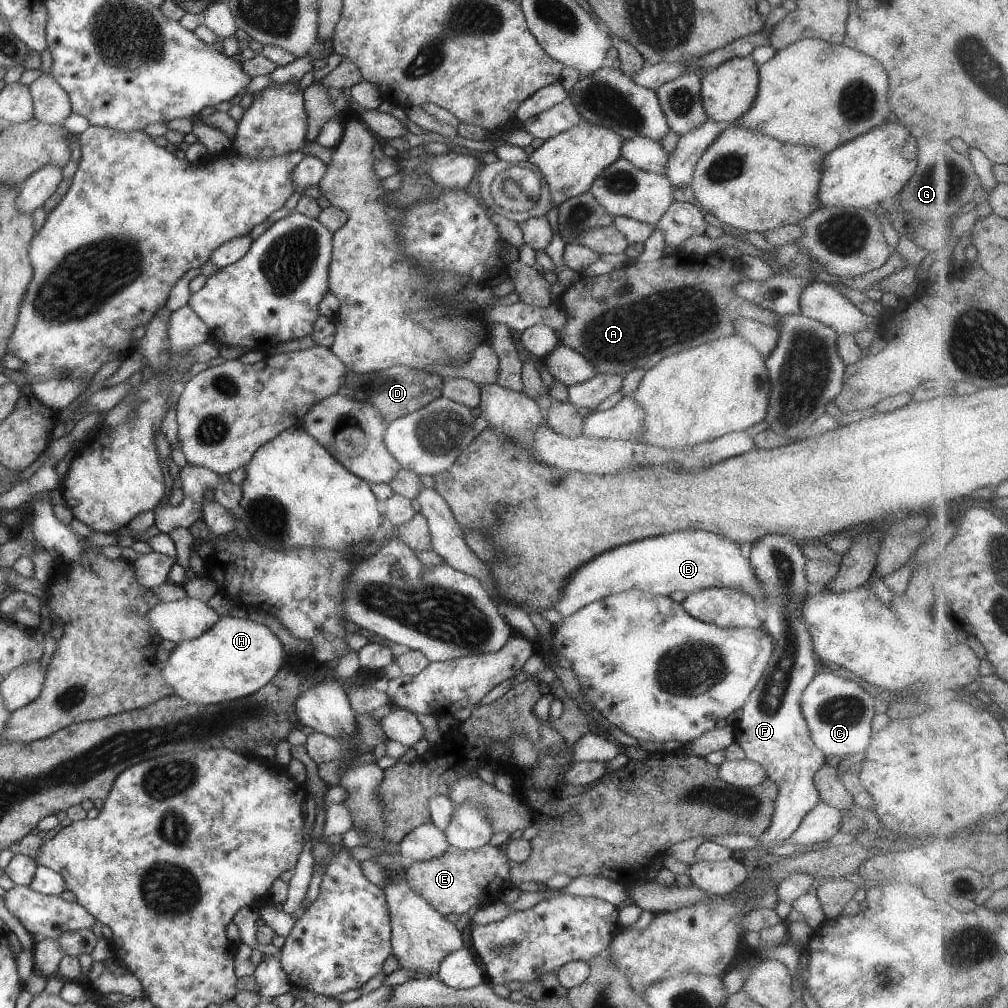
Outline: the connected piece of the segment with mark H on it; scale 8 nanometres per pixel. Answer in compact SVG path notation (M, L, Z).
M228 615L220 617L202 636L176 644L170 658L162 664L162 677L170 686L171 695L178 696L190 704L222 704L248 696L268 684L280 667L285 666L286 655L282 642L267 626Z

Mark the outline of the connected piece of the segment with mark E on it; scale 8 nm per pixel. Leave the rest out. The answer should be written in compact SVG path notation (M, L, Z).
M488 844L472 850L452 846L436 858L409 863L406 878L410 888L418 896L422 896L434 910L438 910L444 916L460 916L476 904L483 907L490 902L498 901L503 891L512 886L509 877L512 863L509 863L509 860L500 847Z

